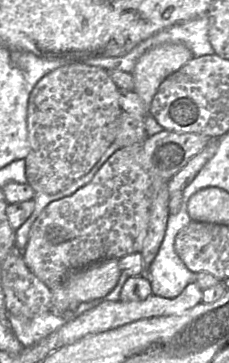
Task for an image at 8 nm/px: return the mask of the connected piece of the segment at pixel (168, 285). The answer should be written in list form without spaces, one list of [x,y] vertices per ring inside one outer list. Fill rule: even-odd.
[[[186,191],[178,213],[170,214],[162,243],[158,253],[146,271],[154,295],[174,298],[194,279],[190,271],[175,251],[174,242],[177,233],[188,225],[192,219],[187,212]]]

